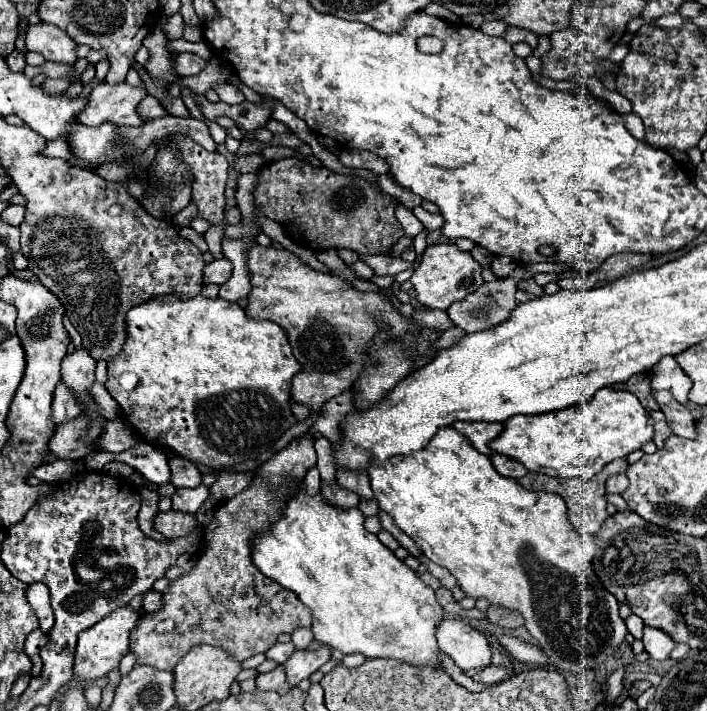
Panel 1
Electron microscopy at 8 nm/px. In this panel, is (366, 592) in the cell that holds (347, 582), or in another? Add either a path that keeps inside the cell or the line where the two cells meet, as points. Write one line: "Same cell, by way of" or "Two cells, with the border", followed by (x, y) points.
Same cell, by way of (357, 587)

